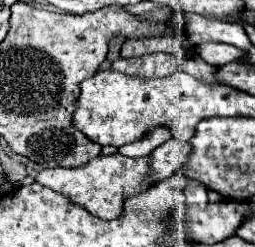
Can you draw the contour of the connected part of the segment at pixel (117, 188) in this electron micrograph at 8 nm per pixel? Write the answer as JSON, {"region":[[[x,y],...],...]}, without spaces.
{"region":[[[113,153],[109,157],[101,155],[95,161],[89,161],[87,165],[79,169],[43,169],[35,181],[41,185],[47,185],[51,189],[59,189],[59,193],[67,193],[73,201],[83,205],[91,215],[101,217],[101,219],[115,219],[123,211],[123,201],[131,195],[137,195],[141,191],[147,191],[147,177],[149,173],[149,157],[139,157],[139,159],[129,159],[119,153]]]}

